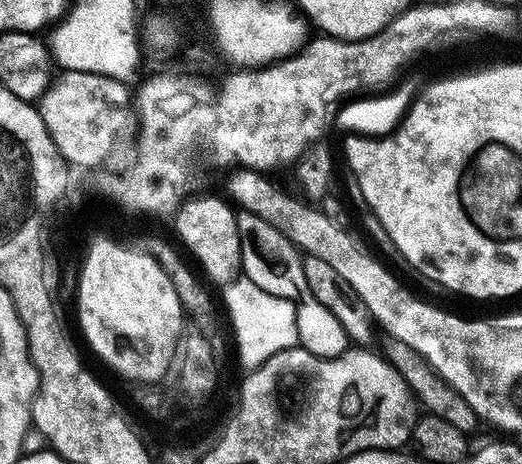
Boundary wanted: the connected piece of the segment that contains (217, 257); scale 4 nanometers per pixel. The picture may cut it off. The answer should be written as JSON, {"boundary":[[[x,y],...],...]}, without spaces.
{"boundary":[[[192,195],[179,205],[173,216],[175,228],[179,231],[184,246],[195,255],[196,262],[203,267],[202,275],[211,284],[213,282],[219,284],[218,286],[226,286],[231,281],[240,279],[243,263],[239,227],[235,221],[237,212],[226,199],[223,201],[215,196],[198,195]]]}

